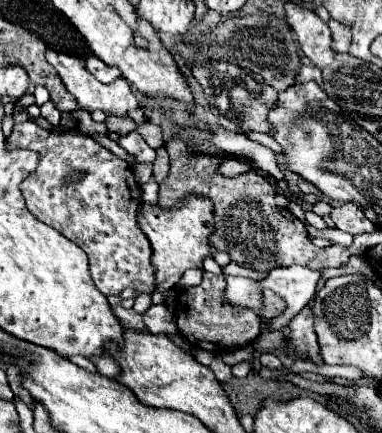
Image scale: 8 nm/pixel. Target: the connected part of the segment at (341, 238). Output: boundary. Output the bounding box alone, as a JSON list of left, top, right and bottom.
[305,223,354,247]

